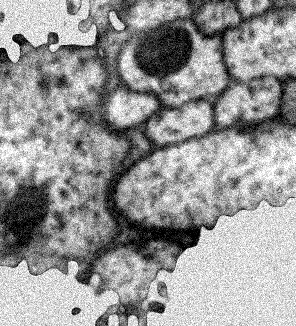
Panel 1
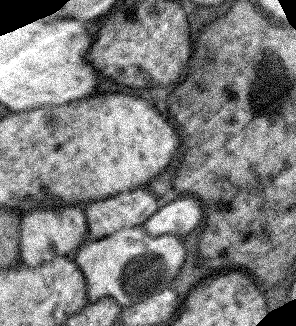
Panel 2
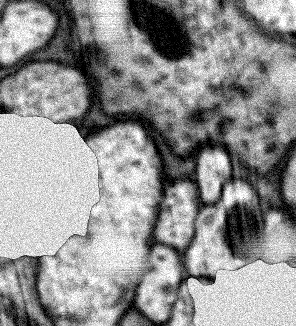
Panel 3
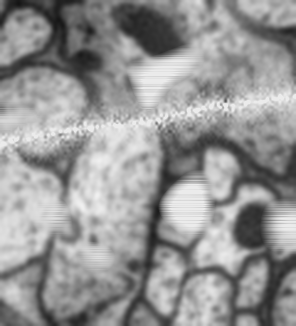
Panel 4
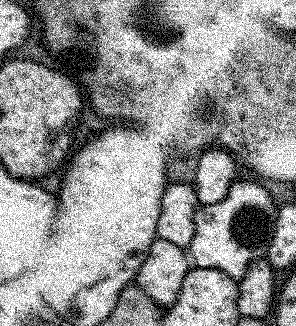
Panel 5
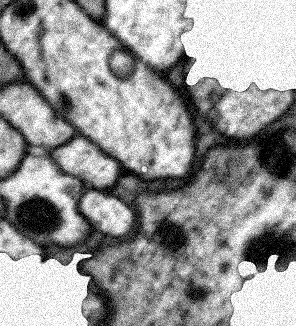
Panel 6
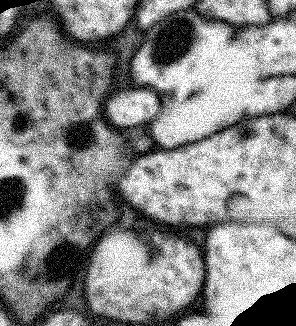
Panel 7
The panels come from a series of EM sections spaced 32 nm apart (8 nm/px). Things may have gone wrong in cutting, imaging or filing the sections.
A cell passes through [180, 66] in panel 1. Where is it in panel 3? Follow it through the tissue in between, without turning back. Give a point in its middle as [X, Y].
[225, 237]

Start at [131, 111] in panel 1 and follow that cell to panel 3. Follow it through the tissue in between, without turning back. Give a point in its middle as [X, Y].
[214, 170]

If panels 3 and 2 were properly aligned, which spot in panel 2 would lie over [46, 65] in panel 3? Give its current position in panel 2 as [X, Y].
[182, 19]

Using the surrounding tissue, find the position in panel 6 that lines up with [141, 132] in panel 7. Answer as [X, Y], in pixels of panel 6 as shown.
[117, 189]

